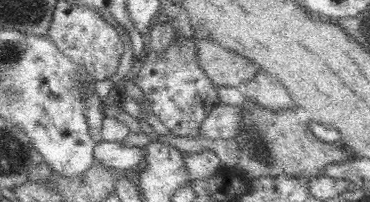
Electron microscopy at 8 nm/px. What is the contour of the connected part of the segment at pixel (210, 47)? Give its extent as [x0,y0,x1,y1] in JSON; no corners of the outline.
[197,40,263,89]

